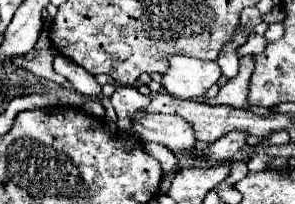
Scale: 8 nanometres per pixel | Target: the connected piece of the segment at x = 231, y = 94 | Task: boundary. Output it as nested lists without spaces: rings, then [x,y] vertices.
[[[243,56],[239,60],[239,74],[229,80],[219,94],[213,99],[205,99],[203,102],[211,106],[215,105],[229,105],[237,106],[237,108],[249,108],[249,82],[251,82],[251,74],[253,74],[253,56]]]

